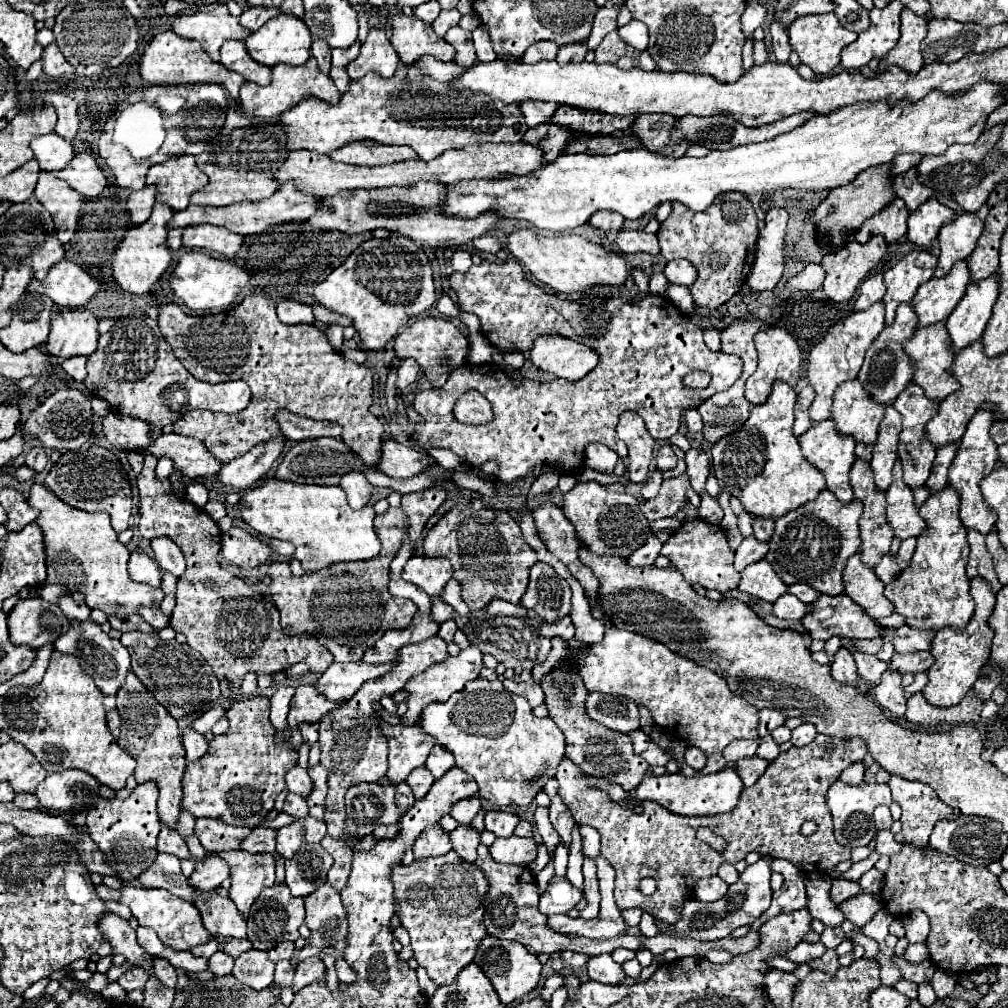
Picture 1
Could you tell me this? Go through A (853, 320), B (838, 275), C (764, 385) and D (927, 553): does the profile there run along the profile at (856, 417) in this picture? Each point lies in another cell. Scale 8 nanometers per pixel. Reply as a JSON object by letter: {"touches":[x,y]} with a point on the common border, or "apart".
{"A":{"touches":[835,392]},"B":"apart","C":"apart","D":"apart"}

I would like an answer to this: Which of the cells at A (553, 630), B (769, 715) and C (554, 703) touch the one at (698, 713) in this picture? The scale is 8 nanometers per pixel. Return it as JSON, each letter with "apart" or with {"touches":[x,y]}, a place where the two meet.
{"A":{"touches":[560,637]},"B":{"touches":[757,724]},"C":{"touches":[577,669]}}

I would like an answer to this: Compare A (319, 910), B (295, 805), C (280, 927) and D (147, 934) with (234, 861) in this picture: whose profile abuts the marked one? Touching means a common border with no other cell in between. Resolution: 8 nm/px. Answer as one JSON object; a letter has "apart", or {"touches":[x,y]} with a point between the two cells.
{"A":"apart","B":"apart","C":{"touches":[258,896]},"D":"apart"}

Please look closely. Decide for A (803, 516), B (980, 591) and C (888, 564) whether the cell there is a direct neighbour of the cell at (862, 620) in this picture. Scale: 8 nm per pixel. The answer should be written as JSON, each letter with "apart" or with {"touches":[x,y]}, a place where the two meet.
{"A":{"touches":[833,594]},"B":"apart","C":"apart"}

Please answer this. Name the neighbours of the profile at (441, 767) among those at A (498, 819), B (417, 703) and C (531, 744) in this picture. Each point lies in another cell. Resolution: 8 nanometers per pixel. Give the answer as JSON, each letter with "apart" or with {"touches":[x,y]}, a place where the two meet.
{"A":"apart","B":"apart","C":{"touches":[448,750]}}

